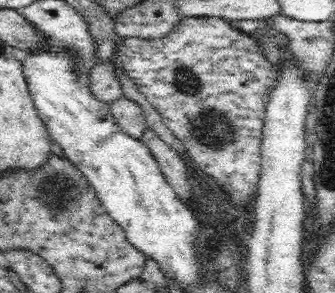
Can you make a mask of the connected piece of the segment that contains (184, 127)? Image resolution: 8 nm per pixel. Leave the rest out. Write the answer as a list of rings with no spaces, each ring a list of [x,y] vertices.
[[[189,18],[181,20],[176,24],[175,30],[165,35],[165,38],[155,38],[155,40],[146,40],[145,38],[127,38],[123,40],[123,44],[117,47],[116,58],[123,68],[123,73],[129,77],[131,81],[137,85],[137,88],[145,96],[149,105],[163,117],[167,128],[183,143],[189,157],[195,162],[195,165],[201,168],[203,173],[208,174],[221,187],[221,190],[229,195],[231,204],[234,208],[246,206],[253,203],[251,196],[256,194],[258,182],[260,179],[260,160],[261,160],[261,144],[262,144],[262,128],[264,127],[264,118],[266,115],[266,106],[273,94],[274,84],[277,82],[281,72],[275,68],[271,62],[264,56],[258,42],[253,38],[252,34],[241,33],[237,27],[233,27],[231,23],[224,18]]]

